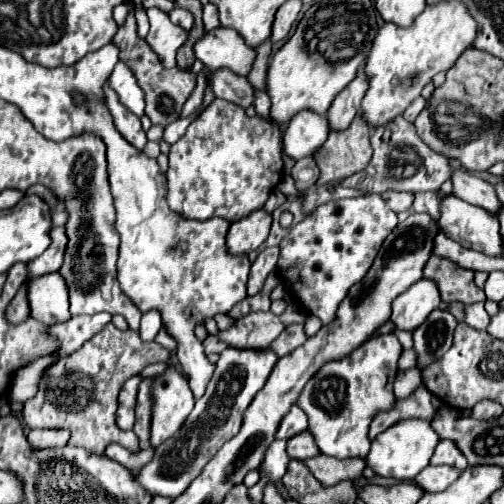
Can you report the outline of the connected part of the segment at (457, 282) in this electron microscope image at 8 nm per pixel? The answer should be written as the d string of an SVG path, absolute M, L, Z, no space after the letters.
M432 254L424 268L424 278L430 278L438 284L444 302L474 304L486 300L484 290L480 290L474 284L474 272L466 268L458 268L448 258L440 258Z

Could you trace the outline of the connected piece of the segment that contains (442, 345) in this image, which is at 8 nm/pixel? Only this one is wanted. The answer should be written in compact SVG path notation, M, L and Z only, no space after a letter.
M434 310L426 318L422 326L414 330L414 350L418 354L416 368L424 370L436 358L442 358L446 350L452 346L452 332L456 328L456 318L450 312Z

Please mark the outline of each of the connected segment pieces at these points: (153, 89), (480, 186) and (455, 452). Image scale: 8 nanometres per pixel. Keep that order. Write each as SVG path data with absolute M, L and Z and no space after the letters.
M128 12L124 24L118 28L112 42L120 48L120 60L130 66L130 70L134 72L134 76L138 80L138 86L146 92L146 116L150 118L152 126L166 128L168 124L176 122L182 114L184 102L190 98L190 94L196 88L196 74L194 72L182 72L178 68L172 68L172 70L162 68L154 50L144 40L140 40L136 36L136 20L134 20L132 12Z
M450 162L450 164L456 168L456 172L452 176L454 196L458 196L458 198L462 198L462 200L466 200L466 202L470 202L474 206L480 206L486 212L496 216L498 206L502 206L502 204L500 204L500 200L496 196L494 186L490 182L486 182L486 180L480 180L478 176L466 172L458 162Z
M446 440L446 442L440 442L434 450L434 456L430 460L432 466L440 466L440 464L446 464L446 466L454 466L456 470L464 470L468 466L466 458L462 456L462 452L456 448L454 442Z

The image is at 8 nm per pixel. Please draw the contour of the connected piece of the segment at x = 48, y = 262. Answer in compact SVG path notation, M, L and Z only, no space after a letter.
M64 226L54 228L52 234L50 234L50 238L52 238L52 244L48 246L48 250L44 254L40 254L38 258L34 258L34 262L28 264L28 276L30 278L36 278L36 276L42 276L42 274L60 270L62 260L64 260L66 242L68 242Z

